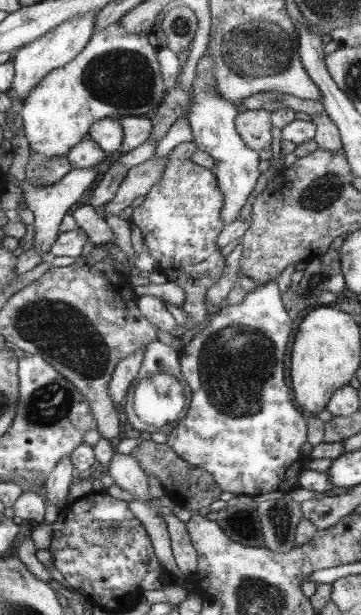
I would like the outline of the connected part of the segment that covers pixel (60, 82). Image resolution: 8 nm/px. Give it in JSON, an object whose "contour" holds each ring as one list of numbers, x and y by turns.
{"contour":[[118,22,101,31,95,30,74,62,47,74,29,97,23,99,20,114,30,151,46,157,67,156,84,141,81,133,85,135,100,119,151,118,165,93,161,75,157,49,147,43,146,31,130,33]]}

